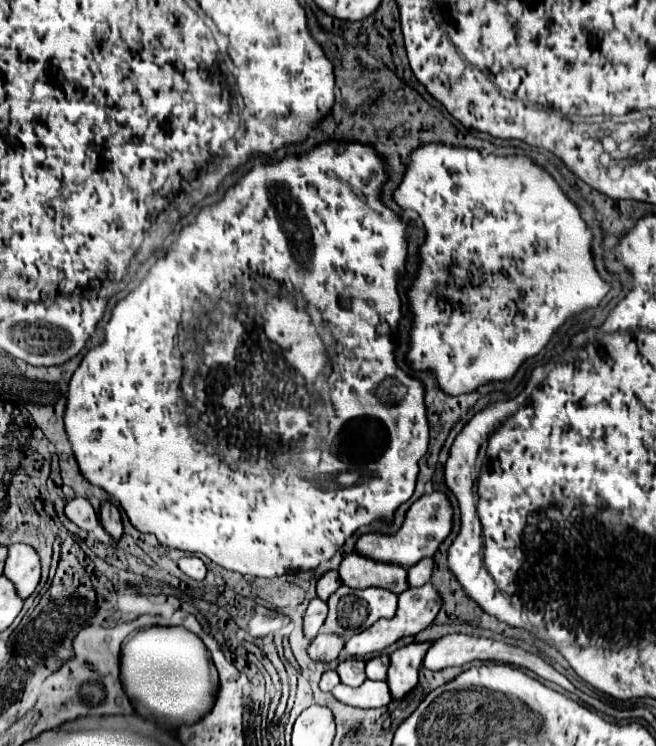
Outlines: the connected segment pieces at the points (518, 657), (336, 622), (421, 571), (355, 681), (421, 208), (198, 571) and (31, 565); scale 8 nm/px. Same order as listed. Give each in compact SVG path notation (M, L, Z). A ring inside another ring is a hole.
M449 634L449 636L443 636L439 638L437 642L431 644L429 652L425 654L423 658L423 666L427 670L443 670L443 668L449 668L449 666L463 666L463 664L469 664L473 660L483 660L483 662L503 662L503 664L513 664L513 666L521 666L521 668L527 668L531 672L535 672L537 676L549 680L549 682L555 682L559 686L563 686L565 690L569 690L571 694L577 694L585 704L589 704L591 708L595 708L597 712L603 712L603 714L609 714L609 716L615 716L615 710L601 702L599 698L591 698L587 694L583 694L581 690L577 690L563 674L559 674L551 664L547 664L543 658L535 656L535 654L529 654L521 648L515 648L515 646L509 646L509 644L503 644L503 642L497 642L497 640L489 640L489 638L479 638L479 636L467 636L467 634Z
M341 586L341 588L337 588L337 592L333 592L333 596L329 596L327 606L329 606L329 614L323 624L323 632L331 632L331 634L337 634L347 640L353 634L367 630L379 618L391 618L397 608L397 596L393 596L393 592L383 590L383 588L353 590L349 586Z
M425 558L425 560L419 560L413 568L409 568L407 572L407 582L411 588L415 586L423 586L429 582L431 578L431 570L433 570L433 558Z
M343 660L337 666L337 674L343 684L347 686L359 686L365 676L365 662L363 660Z
M427 144L427 146L417 148L411 154L407 174L393 196L401 208L415 210L421 216L423 226L427 230L427 242L425 242L423 254L421 254L423 264L413 282L413 288L409 290L409 302L411 302L415 320L413 320L413 330L411 330L411 352L407 354L407 362L413 370L431 370L437 376L441 390L447 394L463 394L463 392L475 390L477 386L481 386L489 380L511 378L521 362L536 356L549 343L563 320L567 320L571 314L577 314L585 308L595 308L601 302L601 298L609 292L609 284L603 282L595 270L595 264L591 258L591 234L587 232L587 224L579 216L579 210L561 192L561 188L557 186L553 176L547 174L543 168L535 166L529 158L521 158L521 156L509 156L509 158L487 156L487 158L483 158L477 150L451 148L451 146L443 146L443 144ZM427 190L439 190L441 192L439 200L437 200L437 196L435 196L435 200L427 200Z
M187 556L187 558L181 558L177 562L177 566L181 568L181 572L185 572L189 578L193 580L203 580L205 578L205 564L201 558L197 556Z
M27 544L9 546L9 556L5 562L5 576L13 582L17 596L21 600L29 598L41 578L41 566L39 566L37 552Z

